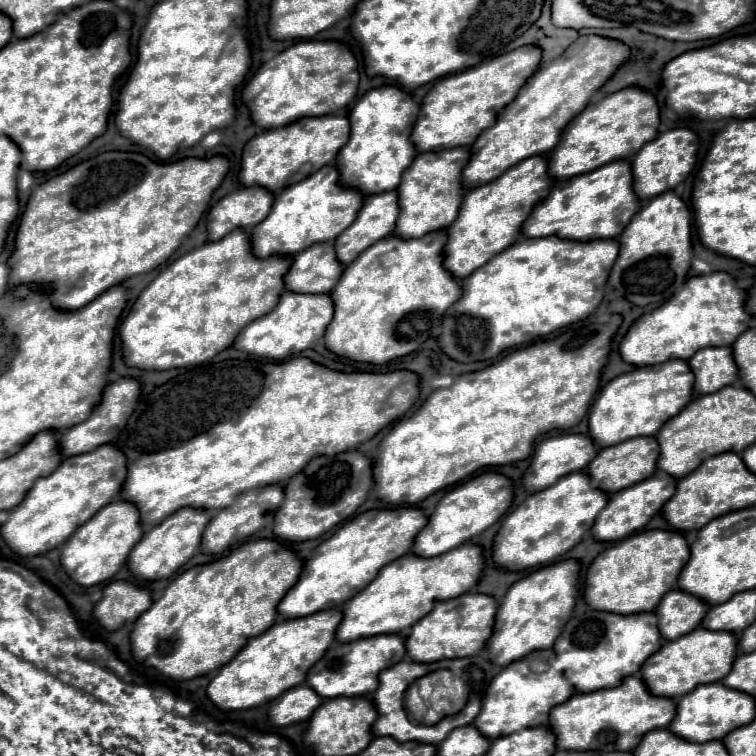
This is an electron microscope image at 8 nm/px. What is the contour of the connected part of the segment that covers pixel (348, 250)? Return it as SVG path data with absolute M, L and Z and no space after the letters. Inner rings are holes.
M397 192L389 194L373 194L365 198L361 210L357 212L357 218L353 224L341 232L333 246L337 260L347 266L361 254L361 250L367 250L373 242L389 236L393 232L397 220Z

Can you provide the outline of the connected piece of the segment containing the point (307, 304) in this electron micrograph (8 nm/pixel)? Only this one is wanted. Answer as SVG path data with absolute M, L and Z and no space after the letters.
M283 292L277 306L247 324L237 336L233 346L245 354L251 356L261 356L261 358L271 358L271 360L289 360L297 356L299 352L307 350L313 342L325 334L325 326L329 326L333 318L333 302L329 294L293 294L293 292Z

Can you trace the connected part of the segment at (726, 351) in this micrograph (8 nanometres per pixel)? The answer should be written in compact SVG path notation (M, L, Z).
M729 346L723 348L701 348L693 358L687 360L695 384L693 384L693 394L713 394L721 390L723 386L735 384L739 380L737 376L737 366L733 362L733 354Z

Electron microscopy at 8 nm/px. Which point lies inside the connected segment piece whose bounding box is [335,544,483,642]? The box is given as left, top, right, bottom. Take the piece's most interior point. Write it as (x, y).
(404, 591)

